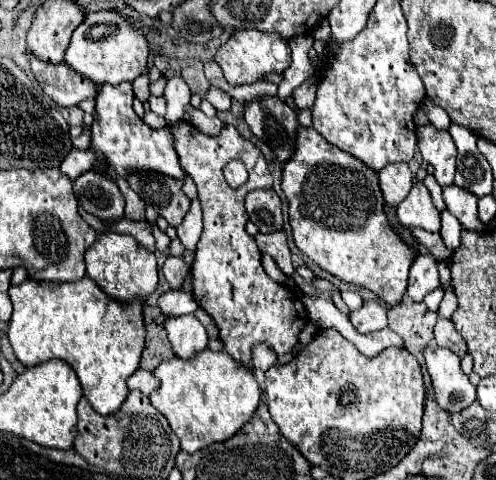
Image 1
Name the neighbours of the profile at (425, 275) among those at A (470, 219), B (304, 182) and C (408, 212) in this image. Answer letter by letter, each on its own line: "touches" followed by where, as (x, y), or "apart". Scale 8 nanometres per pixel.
A: apart
B: touches (408, 276)
C: apart

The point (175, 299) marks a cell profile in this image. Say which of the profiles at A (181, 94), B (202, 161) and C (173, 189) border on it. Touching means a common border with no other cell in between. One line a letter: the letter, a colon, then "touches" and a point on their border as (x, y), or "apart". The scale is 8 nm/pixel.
A: apart
B: touches (195, 300)
C: apart

